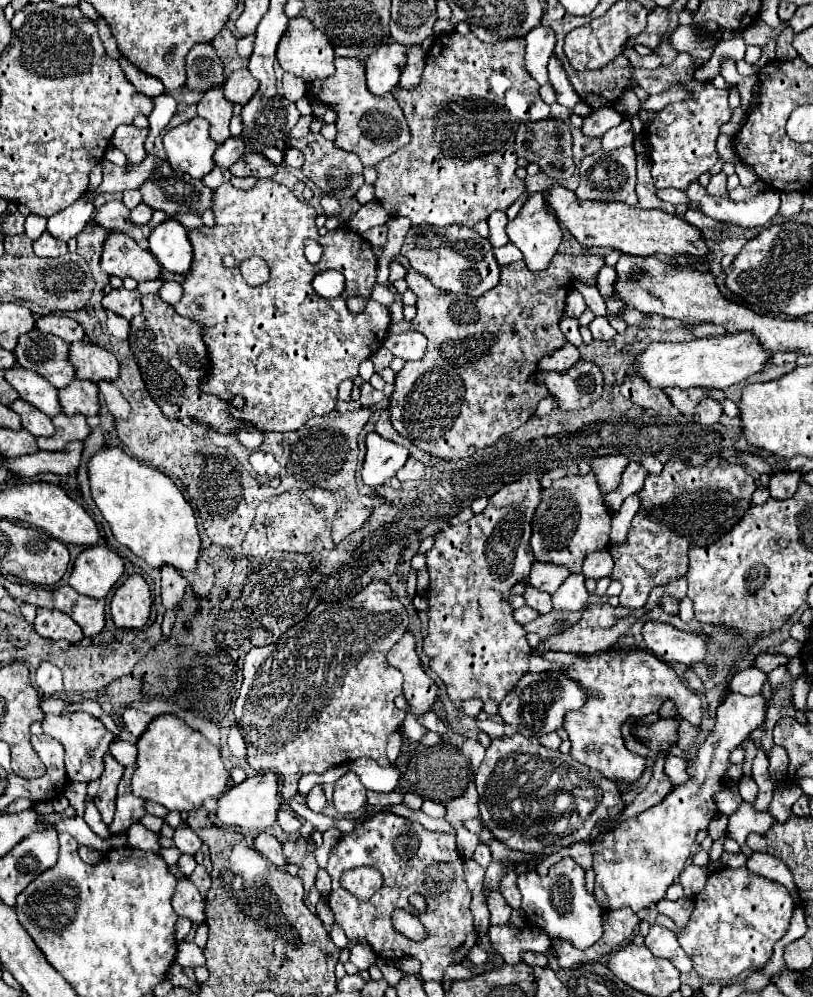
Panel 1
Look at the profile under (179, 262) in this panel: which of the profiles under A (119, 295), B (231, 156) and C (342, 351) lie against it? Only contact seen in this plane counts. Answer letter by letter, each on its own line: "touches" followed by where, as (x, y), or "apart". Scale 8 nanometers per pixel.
A: apart
B: apart
C: touches (192, 251)

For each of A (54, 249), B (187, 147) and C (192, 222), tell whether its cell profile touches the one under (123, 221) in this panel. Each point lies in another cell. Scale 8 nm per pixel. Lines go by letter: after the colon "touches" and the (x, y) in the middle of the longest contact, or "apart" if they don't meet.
A: apart
B: apart
C: apart

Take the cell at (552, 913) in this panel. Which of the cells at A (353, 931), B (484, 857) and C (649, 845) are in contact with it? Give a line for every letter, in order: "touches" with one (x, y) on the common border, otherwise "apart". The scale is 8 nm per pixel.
A: apart
B: apart
C: touches (597, 900)

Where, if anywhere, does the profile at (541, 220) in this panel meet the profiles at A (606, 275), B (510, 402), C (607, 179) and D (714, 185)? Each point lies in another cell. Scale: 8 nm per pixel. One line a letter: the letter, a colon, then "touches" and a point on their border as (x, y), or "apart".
A: apart
B: touches (538, 270)
C: apart
D: apart

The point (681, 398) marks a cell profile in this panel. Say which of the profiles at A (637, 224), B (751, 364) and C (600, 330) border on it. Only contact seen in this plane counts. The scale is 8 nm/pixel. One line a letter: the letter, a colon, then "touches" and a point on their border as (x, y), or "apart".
A: apart
B: touches (686, 389)
C: apart

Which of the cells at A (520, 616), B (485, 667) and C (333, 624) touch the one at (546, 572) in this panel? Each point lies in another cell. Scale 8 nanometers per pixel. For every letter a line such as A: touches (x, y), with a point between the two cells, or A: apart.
A: apart
B: touches (530, 569)
C: apart

